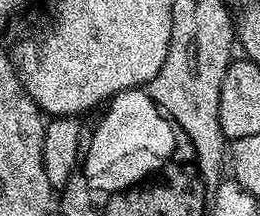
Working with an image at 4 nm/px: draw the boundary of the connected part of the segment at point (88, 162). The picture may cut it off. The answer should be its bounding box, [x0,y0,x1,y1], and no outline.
[79,89,194,191]

